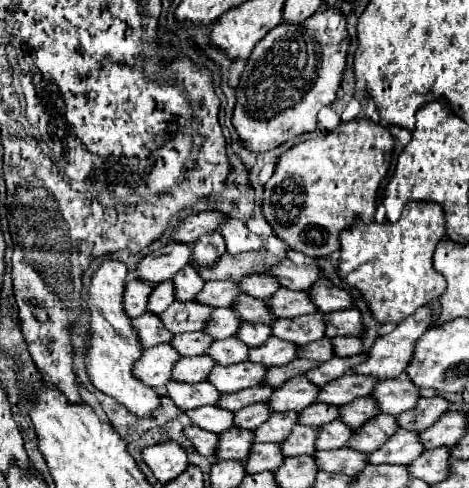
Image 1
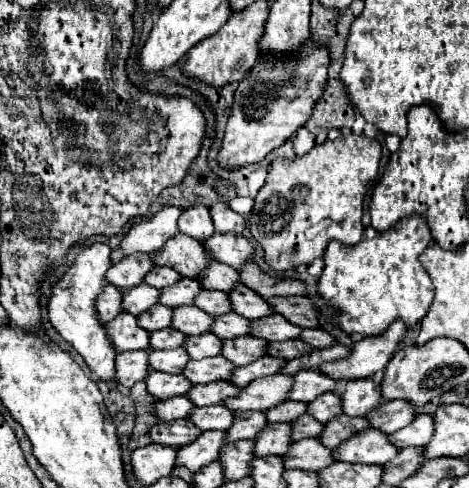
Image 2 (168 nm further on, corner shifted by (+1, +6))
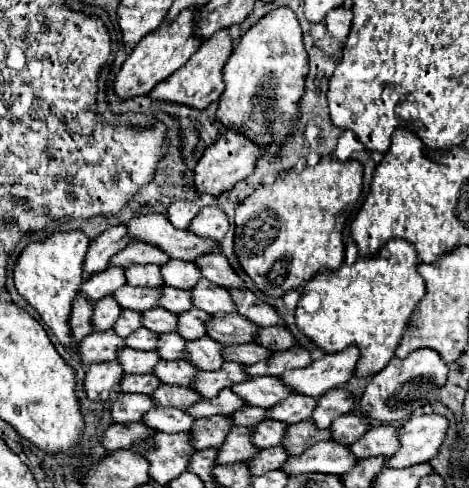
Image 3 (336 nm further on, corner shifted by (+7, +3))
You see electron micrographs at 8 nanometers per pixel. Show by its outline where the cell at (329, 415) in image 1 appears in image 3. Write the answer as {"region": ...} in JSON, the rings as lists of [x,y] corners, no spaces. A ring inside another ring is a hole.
{"region":[[[248,406],[248,408],[242,408],[240,412],[234,412],[232,414],[232,420],[238,424],[238,426],[248,426],[248,428],[254,428],[258,426],[260,422],[268,420],[266,418],[266,408],[256,408],[256,406]]]}

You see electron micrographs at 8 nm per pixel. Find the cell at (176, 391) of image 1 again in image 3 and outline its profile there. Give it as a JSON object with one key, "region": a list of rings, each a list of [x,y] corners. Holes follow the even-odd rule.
{"region":[[[126,374],[120,382],[122,392],[140,392],[140,394],[152,394],[160,386],[160,378],[154,374]]]}

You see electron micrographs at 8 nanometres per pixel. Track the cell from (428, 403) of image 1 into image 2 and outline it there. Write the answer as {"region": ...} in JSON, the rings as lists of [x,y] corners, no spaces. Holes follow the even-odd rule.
{"region":[[[386,401],[386,403],[380,403],[378,409],[372,409],[370,413],[366,413],[364,417],[368,419],[372,429],[378,429],[390,435],[406,427],[416,417],[416,411],[406,401]]]}

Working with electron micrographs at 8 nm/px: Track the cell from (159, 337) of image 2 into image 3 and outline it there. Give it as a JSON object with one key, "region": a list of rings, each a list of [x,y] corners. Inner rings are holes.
{"region":[[[138,328],[136,332],[132,332],[132,336],[126,338],[126,344],[136,350],[156,350],[158,334],[148,328]]]}

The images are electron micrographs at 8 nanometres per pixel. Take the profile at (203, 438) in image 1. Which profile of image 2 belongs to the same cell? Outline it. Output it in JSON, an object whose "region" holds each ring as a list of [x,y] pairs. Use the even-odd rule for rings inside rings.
{"region":[[[178,419],[178,421],[158,421],[150,431],[148,437],[152,443],[158,445],[168,445],[168,447],[182,447],[194,441],[200,435],[200,431],[188,421],[188,419]]]}

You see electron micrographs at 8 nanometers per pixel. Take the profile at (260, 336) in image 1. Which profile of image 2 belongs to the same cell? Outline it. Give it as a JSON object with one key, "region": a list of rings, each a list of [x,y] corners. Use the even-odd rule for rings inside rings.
{"region":[[[236,313],[214,317],[214,329],[210,329],[210,333],[214,333],[216,337],[222,337],[224,341],[246,335],[248,331],[250,331],[250,321],[244,317],[238,317]]]}

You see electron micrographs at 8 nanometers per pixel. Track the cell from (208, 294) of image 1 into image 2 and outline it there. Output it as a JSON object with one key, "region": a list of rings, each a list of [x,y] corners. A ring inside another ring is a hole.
{"region":[[[182,277],[182,281],[178,281],[178,285],[172,285],[170,289],[160,289],[160,297],[158,303],[160,305],[170,305],[180,307],[180,305],[192,305],[194,297],[202,291],[200,283],[188,277]]]}

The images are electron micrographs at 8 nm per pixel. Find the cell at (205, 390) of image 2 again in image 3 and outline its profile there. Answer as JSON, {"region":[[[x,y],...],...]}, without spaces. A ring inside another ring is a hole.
{"region":[[[162,384],[162,388],[158,388],[152,398],[156,400],[156,404],[160,406],[172,406],[172,408],[180,408],[180,410],[188,410],[192,408],[198,400],[202,400],[200,392],[196,392],[194,388],[184,388],[184,386],[170,386],[170,384]]]}

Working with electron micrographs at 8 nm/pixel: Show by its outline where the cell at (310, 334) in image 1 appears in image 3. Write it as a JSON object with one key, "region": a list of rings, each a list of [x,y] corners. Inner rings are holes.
{"region":[[[216,314],[212,316],[212,324],[208,324],[208,336],[228,346],[254,342],[254,338],[258,336],[258,330],[260,330],[258,324],[252,324],[240,314],[232,314],[232,316]]]}

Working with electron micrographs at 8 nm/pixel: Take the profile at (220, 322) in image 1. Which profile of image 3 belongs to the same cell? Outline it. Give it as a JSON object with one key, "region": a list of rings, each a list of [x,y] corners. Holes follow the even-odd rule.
{"region":[[[152,308],[152,312],[144,312],[144,326],[156,334],[176,332],[178,328],[178,314],[166,308]]]}

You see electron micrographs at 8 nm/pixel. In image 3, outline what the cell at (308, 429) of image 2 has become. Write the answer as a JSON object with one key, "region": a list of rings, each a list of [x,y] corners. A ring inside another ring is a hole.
{"region":[[[264,420],[264,424],[258,424],[254,428],[254,444],[258,448],[272,448],[278,446],[288,432],[288,424],[280,420]]]}

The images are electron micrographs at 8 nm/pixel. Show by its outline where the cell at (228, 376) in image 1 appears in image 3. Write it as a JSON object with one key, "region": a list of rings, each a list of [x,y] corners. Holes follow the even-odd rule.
{"region":[[[172,360],[172,362],[160,362],[160,368],[154,372],[160,376],[164,384],[178,384],[178,386],[192,386],[200,374],[200,370],[188,362],[188,360]]]}

